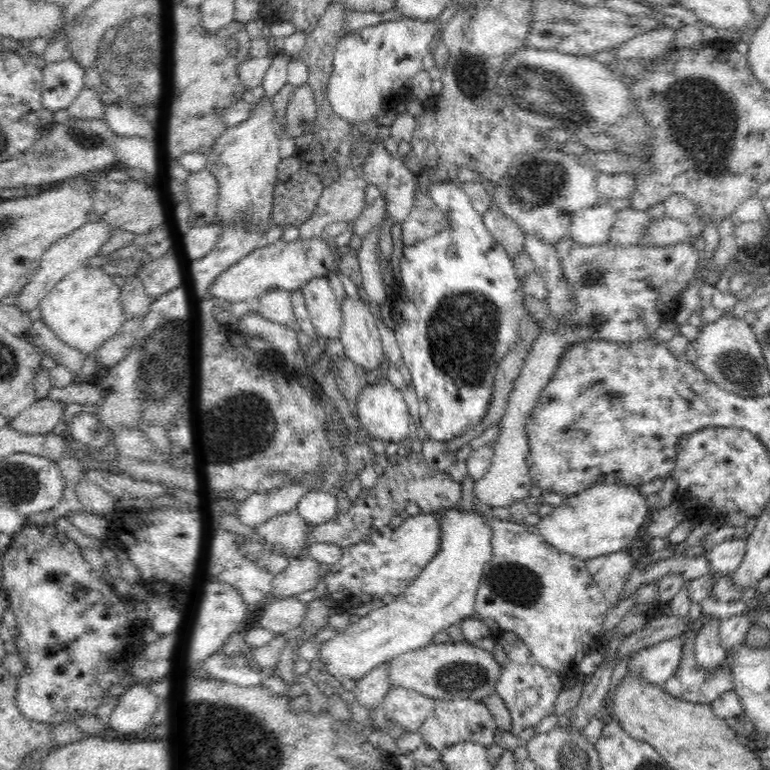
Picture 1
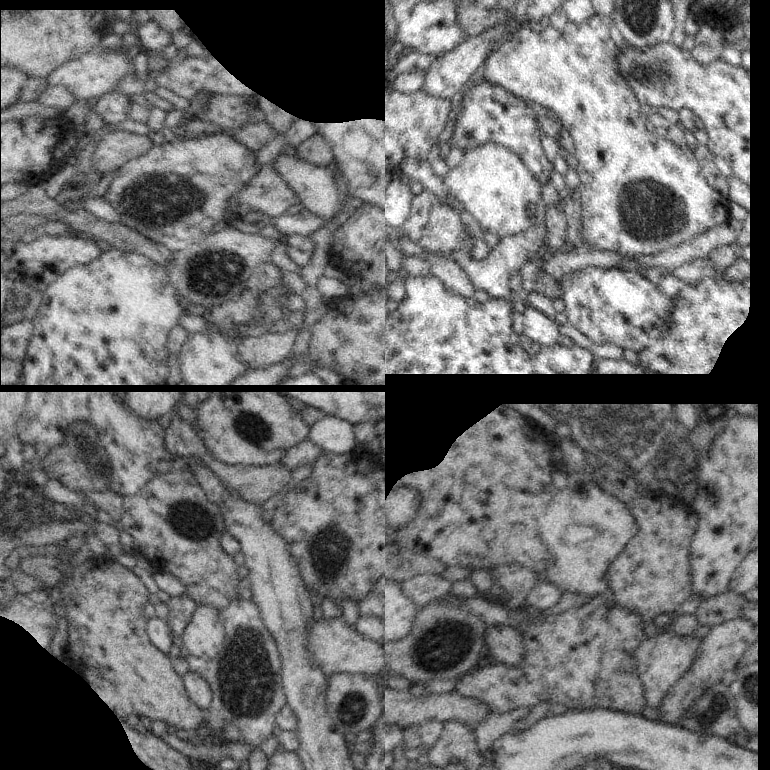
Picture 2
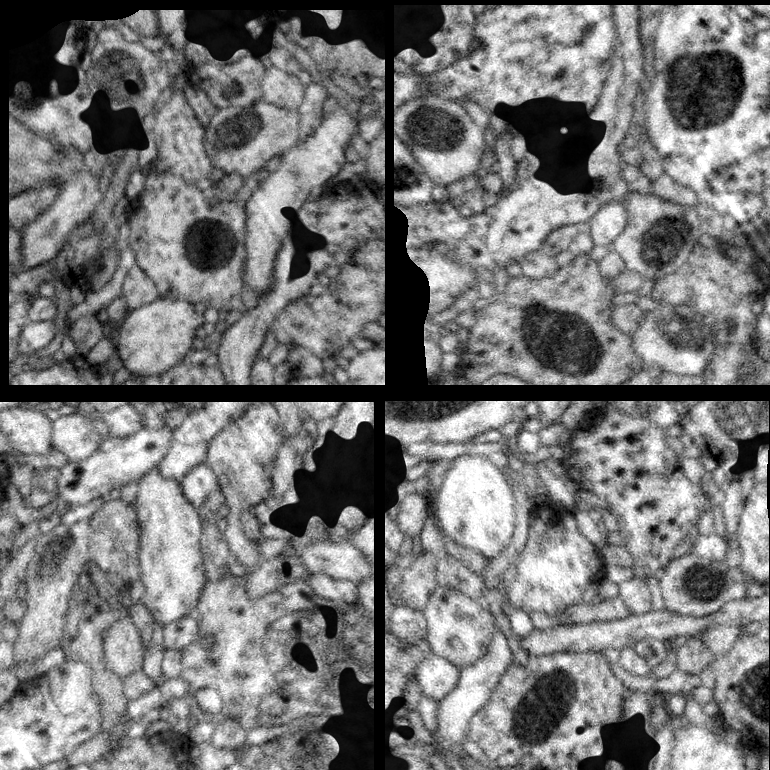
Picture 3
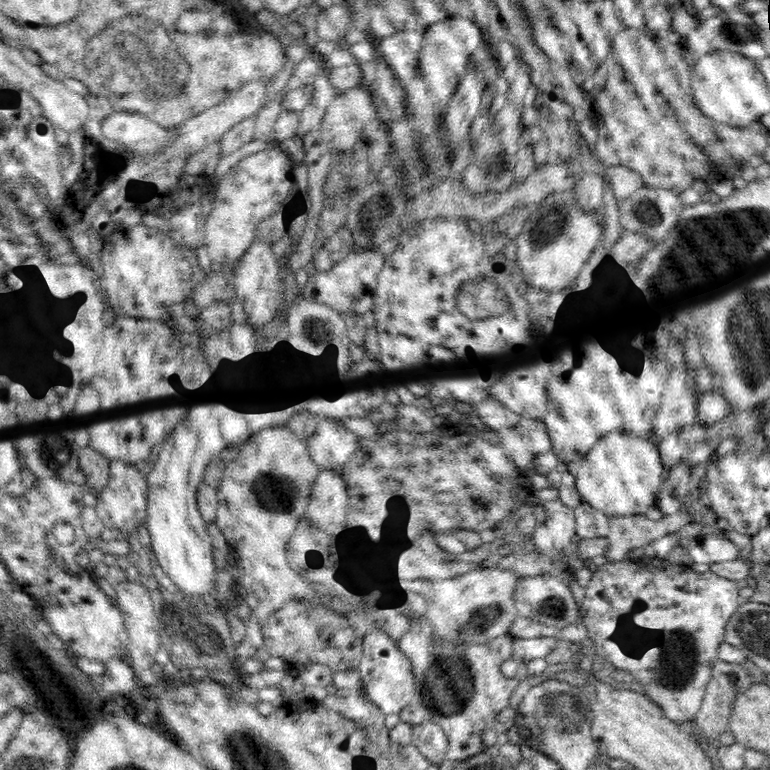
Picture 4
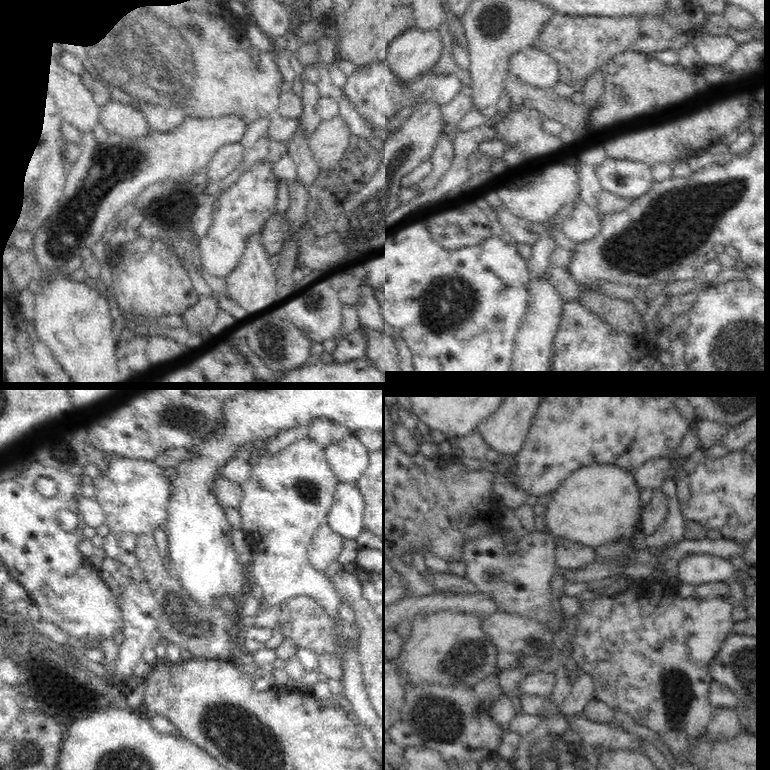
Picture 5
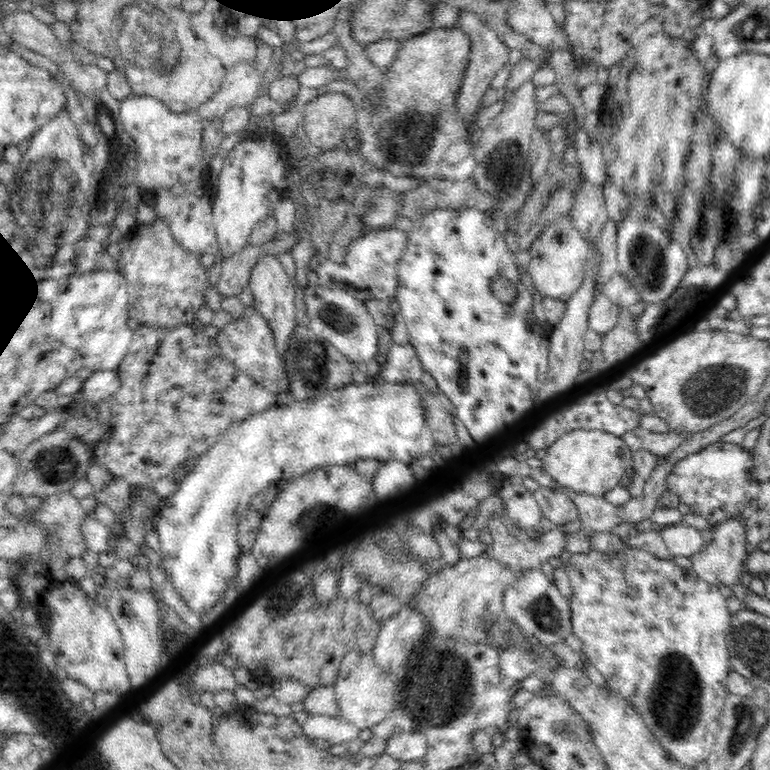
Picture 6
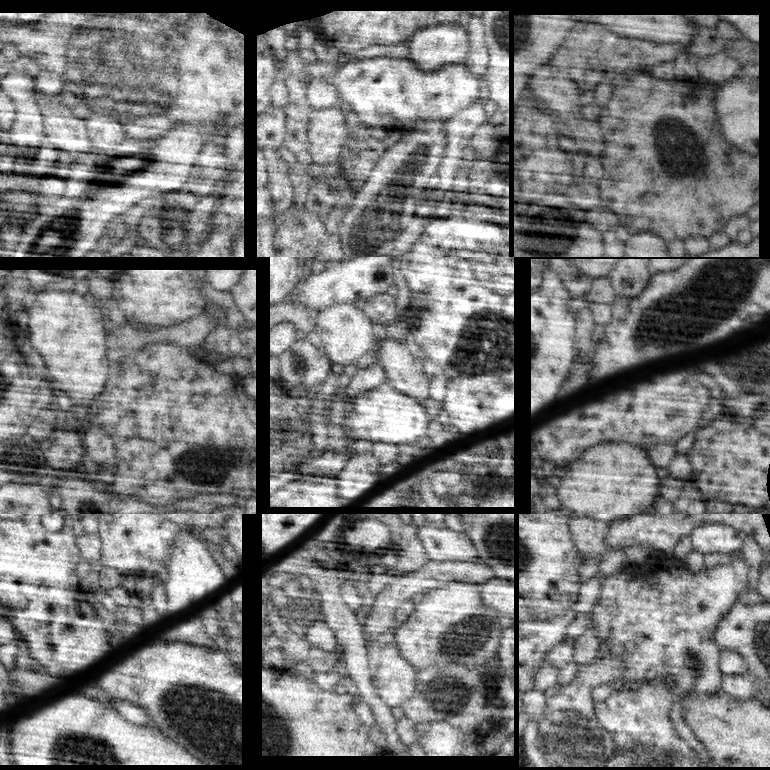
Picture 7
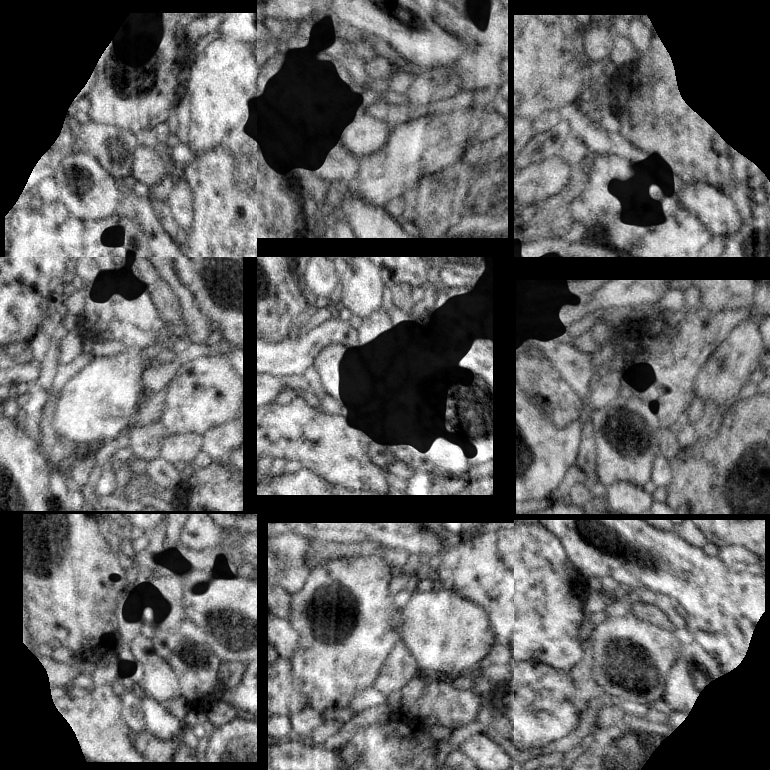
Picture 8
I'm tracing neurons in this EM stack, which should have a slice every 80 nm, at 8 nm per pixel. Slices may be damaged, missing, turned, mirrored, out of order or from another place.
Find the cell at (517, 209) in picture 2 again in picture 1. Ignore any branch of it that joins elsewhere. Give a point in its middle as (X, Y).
(597, 521)

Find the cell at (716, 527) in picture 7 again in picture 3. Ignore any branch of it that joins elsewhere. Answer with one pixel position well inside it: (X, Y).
(35, 336)

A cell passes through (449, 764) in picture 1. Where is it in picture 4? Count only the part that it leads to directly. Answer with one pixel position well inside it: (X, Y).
(431, 742)

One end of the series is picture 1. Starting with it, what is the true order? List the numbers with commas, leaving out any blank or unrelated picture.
1, 3, 8, 7, 5, 4, 6, 2

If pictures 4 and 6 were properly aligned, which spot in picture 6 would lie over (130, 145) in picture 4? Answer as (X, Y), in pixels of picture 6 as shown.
(142, 130)

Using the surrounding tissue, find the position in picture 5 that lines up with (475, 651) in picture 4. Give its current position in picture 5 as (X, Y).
(466, 682)

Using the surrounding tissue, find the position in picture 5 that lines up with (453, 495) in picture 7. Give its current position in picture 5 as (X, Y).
(440, 528)

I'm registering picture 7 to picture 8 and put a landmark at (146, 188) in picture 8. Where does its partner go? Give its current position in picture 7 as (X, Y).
(66, 467)

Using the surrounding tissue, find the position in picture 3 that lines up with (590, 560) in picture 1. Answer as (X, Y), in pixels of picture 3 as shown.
(153, 293)

